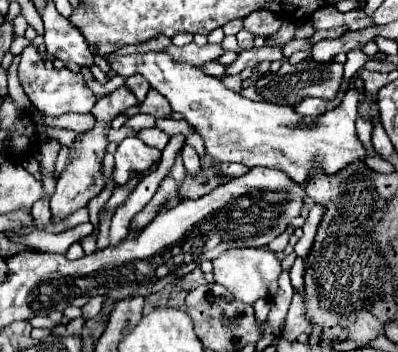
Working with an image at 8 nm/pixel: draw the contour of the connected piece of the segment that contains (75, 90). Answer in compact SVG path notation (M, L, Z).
M29 44L29 46L23 50L21 60L29 60L29 62L23 66L23 70L19 72L21 86L23 86L25 94L29 96L31 104L33 104L39 112L43 112L43 114L47 114L47 116L61 116L61 114L67 114L67 112L79 112L79 114L91 112L91 108L95 106L97 98L95 98L95 94L89 90L89 86L85 84L83 74L81 74L79 70L75 70L75 68L69 70L67 66L63 66L63 68L49 68L49 66L45 66L43 62L39 62L39 60L43 60L43 58L41 58L39 50L37 50L33 44Z

